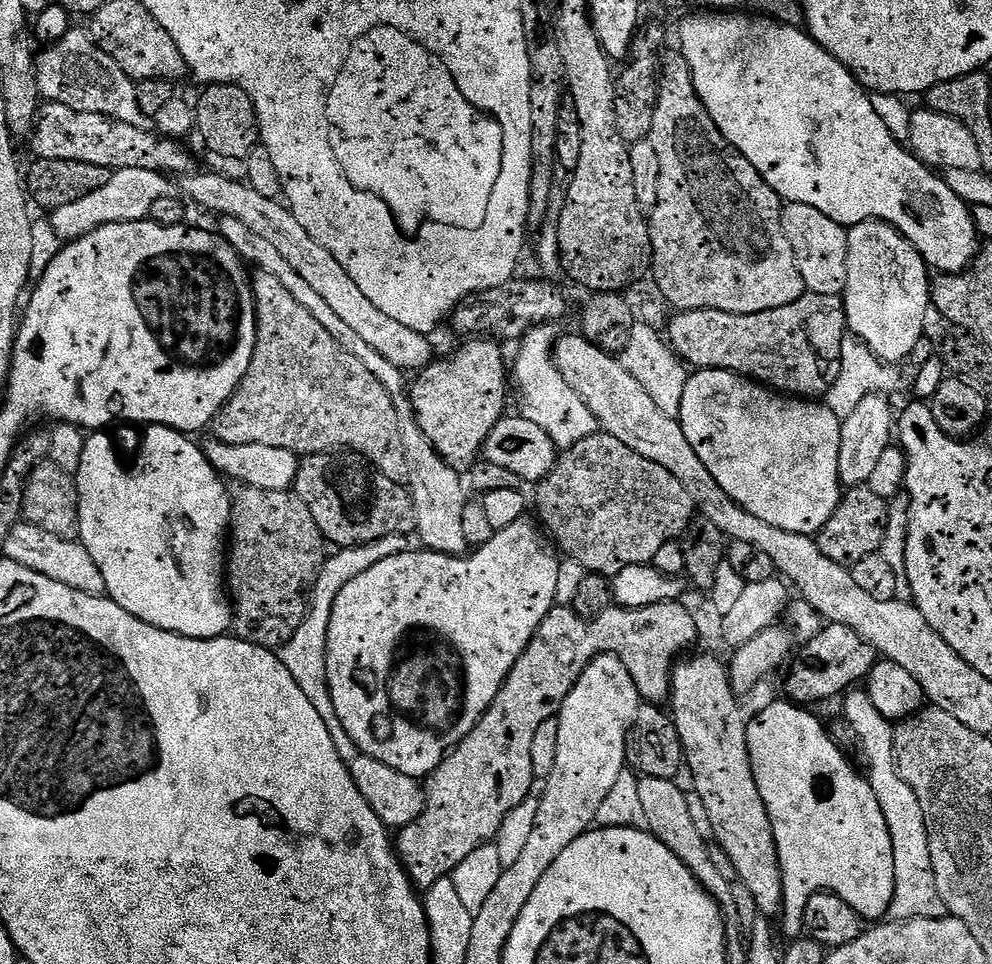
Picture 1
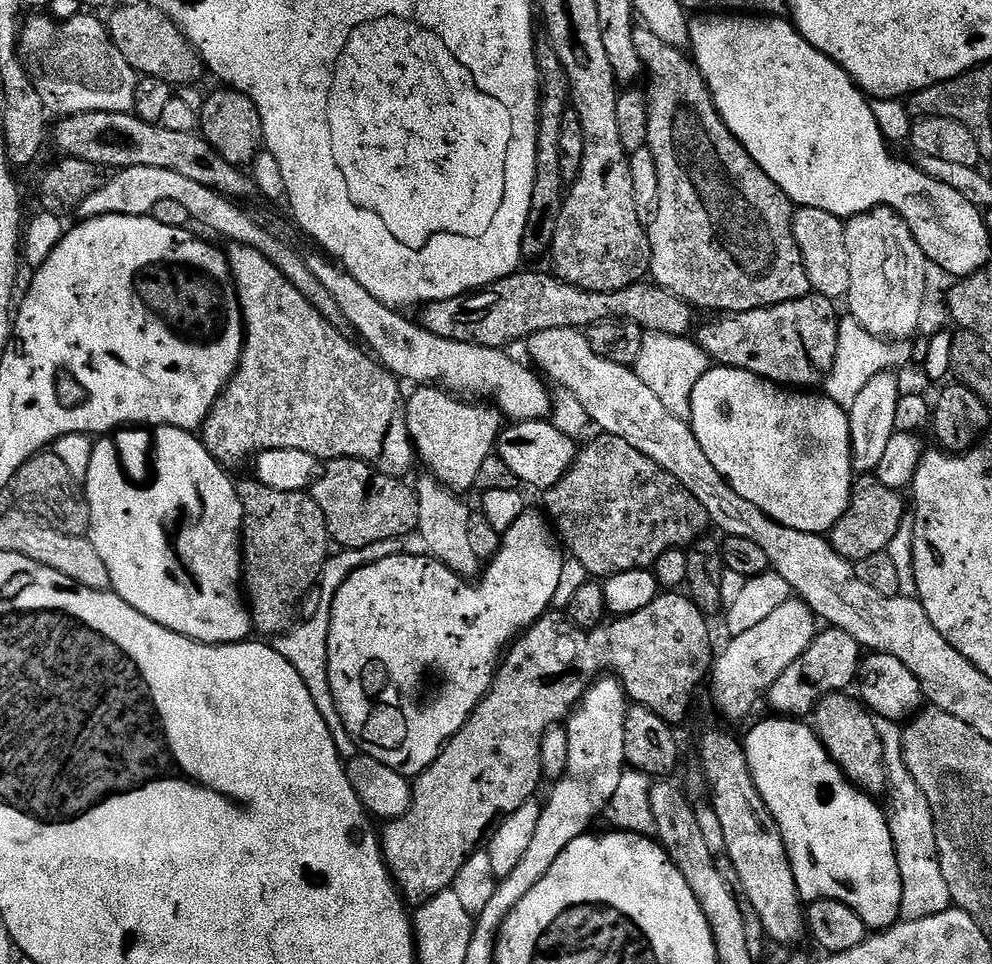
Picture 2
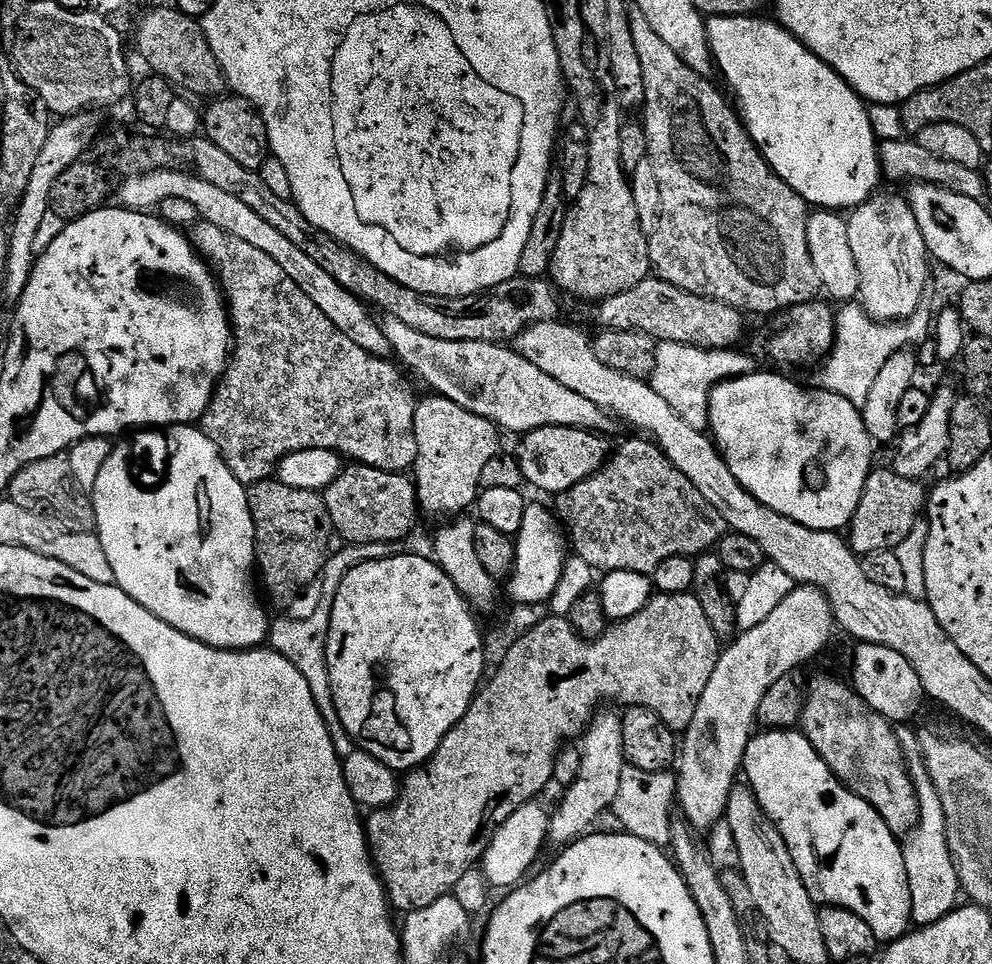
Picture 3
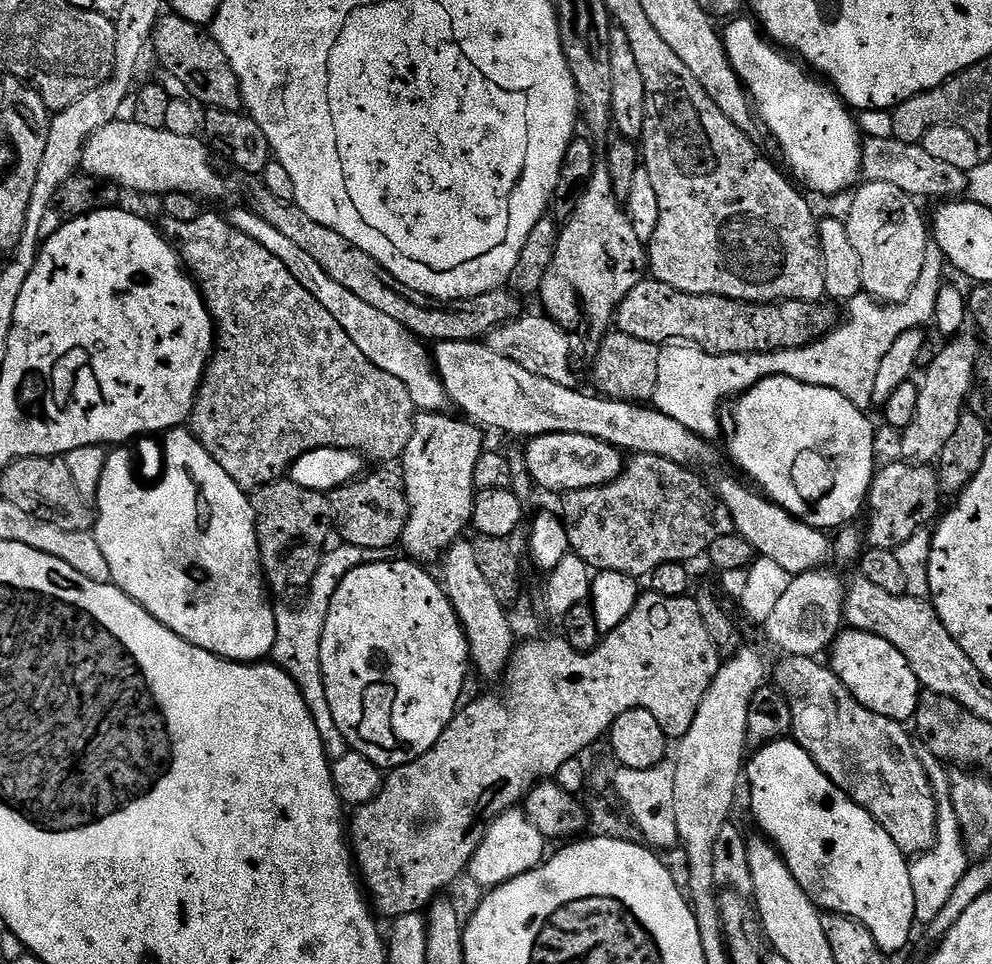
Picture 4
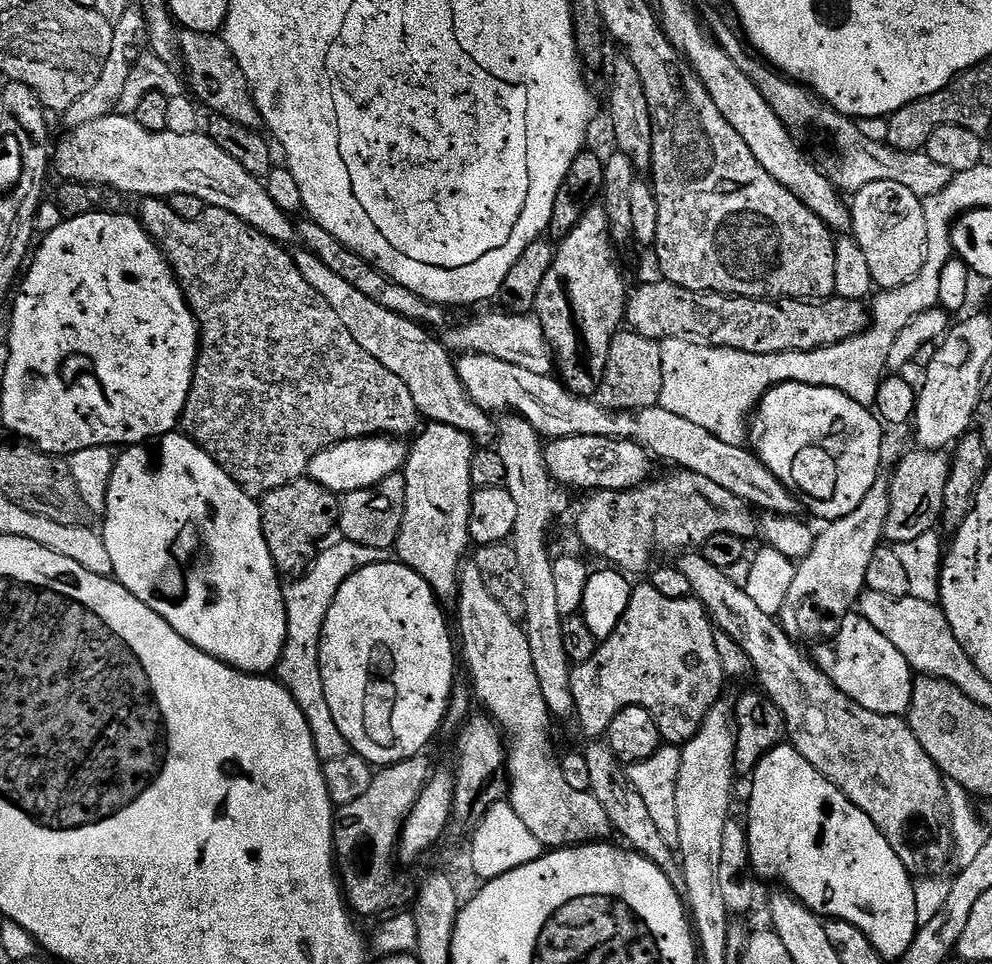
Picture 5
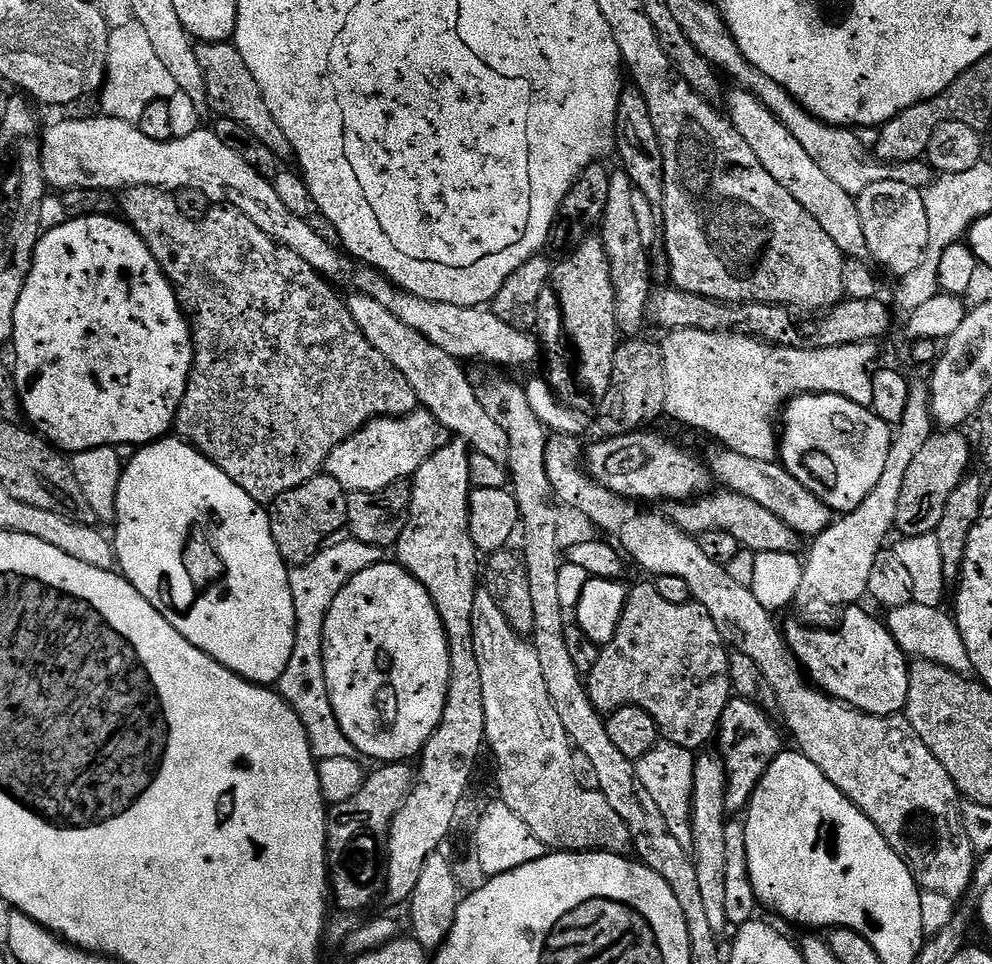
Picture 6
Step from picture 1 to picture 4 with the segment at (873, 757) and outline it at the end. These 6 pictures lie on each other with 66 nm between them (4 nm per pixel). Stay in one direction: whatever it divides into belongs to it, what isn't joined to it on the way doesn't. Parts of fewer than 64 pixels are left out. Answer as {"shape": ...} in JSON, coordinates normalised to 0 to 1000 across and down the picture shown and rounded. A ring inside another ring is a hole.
{"shape":[[[952,828],[944,836],[944,876],[938,883],[920,891],[917,896],[917,919],[921,919],[921,944],[923,959],[938,961],[946,948],[950,948],[954,936],[958,936],[958,927],[962,927],[962,919],[970,915],[978,899],[977,885],[974,883],[972,864],[964,851],[964,841],[960,838],[959,829]]]}

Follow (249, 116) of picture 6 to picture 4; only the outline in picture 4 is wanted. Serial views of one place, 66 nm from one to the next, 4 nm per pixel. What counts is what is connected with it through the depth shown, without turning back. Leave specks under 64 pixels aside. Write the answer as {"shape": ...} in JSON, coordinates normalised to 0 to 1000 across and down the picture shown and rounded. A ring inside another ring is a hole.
{"shape":[[[176,15],[162,16],[157,32],[151,43],[152,53],[157,53],[161,66],[168,78],[179,81],[188,89],[190,100],[207,113],[223,112],[229,116],[240,116],[244,112],[242,86],[228,60],[224,48],[214,38],[209,28],[197,25]]]}

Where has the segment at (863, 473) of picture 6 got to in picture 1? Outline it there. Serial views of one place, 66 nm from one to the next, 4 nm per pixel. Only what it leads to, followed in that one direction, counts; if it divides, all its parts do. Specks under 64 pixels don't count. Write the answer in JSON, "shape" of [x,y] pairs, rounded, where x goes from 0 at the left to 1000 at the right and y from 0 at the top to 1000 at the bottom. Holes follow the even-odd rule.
{"shape":[[[708,382],[695,389],[692,405],[688,409],[688,421],[683,435],[692,450],[692,456],[696,459],[696,463],[700,463],[700,469],[704,471],[708,483],[716,488],[720,500],[724,500],[726,507],[744,525],[748,525],[748,529],[760,533],[760,537],[768,541],[776,541],[776,546],[784,546],[784,550],[817,557],[822,557],[833,546],[833,541],[837,541],[849,513],[849,503],[845,492],[845,471],[849,471],[849,446],[847,445],[849,436],[841,429],[841,425],[835,423],[834,418],[824,417],[819,413],[803,413],[787,409],[753,390],[745,390],[732,384]]]}

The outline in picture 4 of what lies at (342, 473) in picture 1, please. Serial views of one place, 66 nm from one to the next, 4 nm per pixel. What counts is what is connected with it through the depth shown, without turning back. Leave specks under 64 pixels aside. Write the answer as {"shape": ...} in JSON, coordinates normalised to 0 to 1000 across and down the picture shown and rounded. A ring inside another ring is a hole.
{"shape":[[[402,489],[373,490],[334,511],[338,551],[342,552],[348,564],[365,566],[369,571],[399,568],[406,561],[411,540],[407,495]]]}

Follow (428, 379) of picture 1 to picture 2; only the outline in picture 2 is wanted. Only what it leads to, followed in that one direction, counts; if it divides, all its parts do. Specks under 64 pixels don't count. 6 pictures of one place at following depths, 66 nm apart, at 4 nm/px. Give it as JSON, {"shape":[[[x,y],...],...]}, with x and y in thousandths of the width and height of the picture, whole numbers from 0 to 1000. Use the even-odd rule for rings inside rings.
{"shape":[[[423,400],[418,404],[416,411],[412,410],[409,415],[411,425],[411,448],[417,457],[418,468],[427,476],[428,487],[433,488],[434,493],[444,498],[451,506],[468,512],[471,506],[480,506],[482,487],[486,479],[490,479],[492,473],[497,472],[501,464],[506,447],[506,428],[499,421],[487,423],[487,418],[473,417],[468,413],[461,413],[450,402],[443,400]]]}

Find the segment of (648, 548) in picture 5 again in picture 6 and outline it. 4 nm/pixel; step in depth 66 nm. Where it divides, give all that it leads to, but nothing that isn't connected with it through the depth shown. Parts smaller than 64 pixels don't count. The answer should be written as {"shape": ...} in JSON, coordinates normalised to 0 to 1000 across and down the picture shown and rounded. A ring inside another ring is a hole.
{"shape":[[[724,508],[695,520],[676,522],[674,527],[675,529],[672,528],[671,531],[674,539],[694,555],[705,556],[712,550],[732,550],[744,559],[751,572],[761,575],[803,574],[804,566],[808,563],[805,553],[794,547],[782,533],[743,510]]]}

